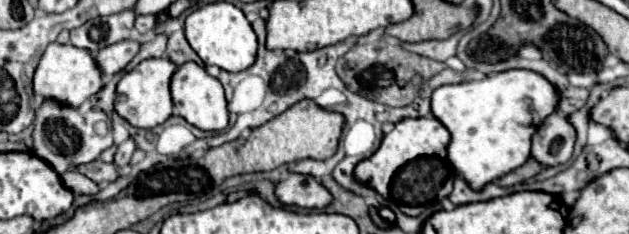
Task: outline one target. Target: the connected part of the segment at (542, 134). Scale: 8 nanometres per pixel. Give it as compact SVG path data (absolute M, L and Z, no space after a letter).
M558 111L548 115L534 133L532 139L532 157L538 159L544 167L566 163L572 157L572 147L576 141L576 131L568 117L562 117Z

